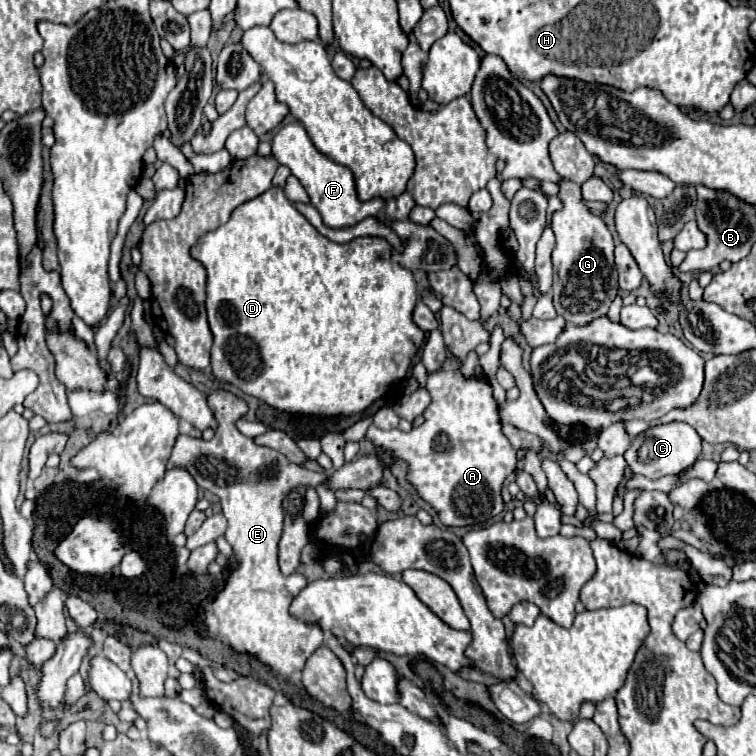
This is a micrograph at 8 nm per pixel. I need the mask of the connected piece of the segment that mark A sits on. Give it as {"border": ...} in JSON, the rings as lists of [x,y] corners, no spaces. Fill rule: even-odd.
{"border":[[[448,354],[444,368],[428,376],[426,390],[432,396],[432,404],[424,412],[426,422],[422,426],[412,428],[410,432],[400,432],[398,428],[380,430],[376,426],[370,426],[366,438],[370,438],[378,450],[392,452],[392,460],[388,460],[390,464],[398,458],[408,462],[408,480],[416,486],[418,494],[438,512],[444,526],[476,526],[504,510],[500,488],[506,476],[514,472],[518,458],[516,450],[500,430],[500,414],[498,404],[492,396],[492,386],[486,380],[464,378],[458,372],[458,366],[460,360]]]}

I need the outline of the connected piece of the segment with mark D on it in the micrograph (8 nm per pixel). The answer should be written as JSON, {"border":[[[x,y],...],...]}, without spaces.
{"border":[[[272,186],[264,194],[240,204],[230,220],[216,230],[202,236],[190,250],[192,258],[198,260],[208,274],[206,280],[206,312],[208,324],[214,336],[214,344],[210,350],[210,366],[212,374],[218,382],[232,384],[240,388],[244,394],[254,396],[268,406],[288,412],[288,414],[308,414],[308,416],[352,416],[364,412],[374,400],[382,398],[392,386],[396,386],[408,372],[412,356],[418,352],[420,342],[424,340],[424,332],[412,322],[412,310],[418,300],[416,282],[410,270],[402,268],[398,262],[390,260],[390,244],[384,238],[356,238],[348,244],[336,244],[322,236],[284,196],[282,188]]]}

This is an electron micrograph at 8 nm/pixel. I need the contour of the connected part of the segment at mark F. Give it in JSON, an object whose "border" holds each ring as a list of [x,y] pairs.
{"border":[[[292,122],[288,126],[284,126],[272,140],[272,156],[290,168],[290,172],[302,182],[302,186],[306,188],[312,206],[320,212],[322,220],[326,226],[330,228],[350,228],[356,226],[358,222],[362,222],[368,216],[376,216],[382,208],[384,208],[384,200],[372,198],[368,202],[362,202],[356,194],[356,186],[354,186],[354,176],[350,172],[350,168],[332,162],[328,156],[324,156],[310,140],[310,136],[306,134],[304,126],[300,122]]]}

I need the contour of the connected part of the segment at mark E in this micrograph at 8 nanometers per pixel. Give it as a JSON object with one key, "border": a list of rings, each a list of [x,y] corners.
{"border":[[[218,390],[208,396],[208,404],[218,421],[216,436],[206,442],[180,434],[168,458],[166,470],[174,470],[176,466],[188,470],[200,488],[220,496],[222,512],[228,520],[224,536],[234,548],[236,564],[232,566],[224,588],[212,600],[212,612],[218,618],[222,642],[238,654],[254,656],[274,674],[288,678],[290,674],[300,672],[310,654],[322,646],[322,630],[314,624],[304,624],[296,618],[290,618],[288,614],[292,598],[306,586],[308,580],[299,573],[284,576],[278,568],[282,502],[294,486],[324,484],[328,474],[300,468],[294,462],[288,462],[284,454],[272,448],[256,446],[252,438],[242,436],[236,430],[234,420],[242,418],[248,406],[232,392]]]}

